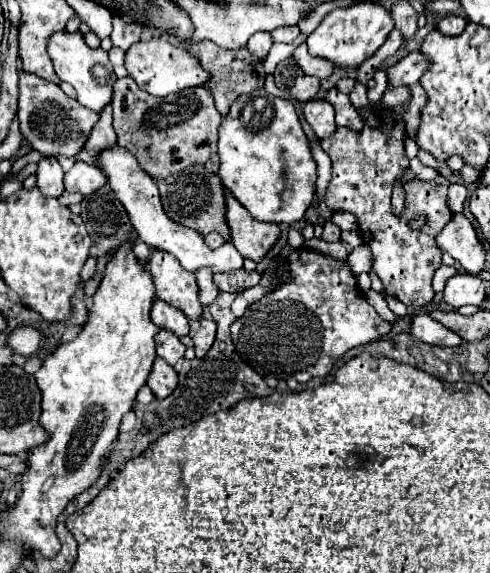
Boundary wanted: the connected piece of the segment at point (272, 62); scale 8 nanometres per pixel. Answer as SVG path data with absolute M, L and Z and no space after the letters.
M301 35L295 43L285 44L285 43L273 43L267 58L262 62L264 65L265 73L267 75L274 74L275 67L283 59L289 58L293 51L297 48L299 43L305 41L305 35Z

